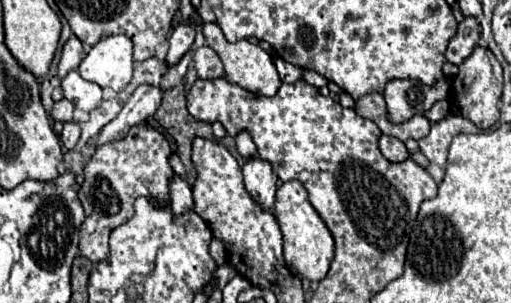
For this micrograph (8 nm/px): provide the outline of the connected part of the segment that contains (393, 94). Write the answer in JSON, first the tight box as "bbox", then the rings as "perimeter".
{"bbox":[385,77,449,123],"perimeter":[[[441,77],[433,85],[425,85],[419,79],[391,79],[385,85],[387,111],[393,123],[403,123],[415,113],[425,113],[435,101],[445,99],[449,93],[447,79]]]}

